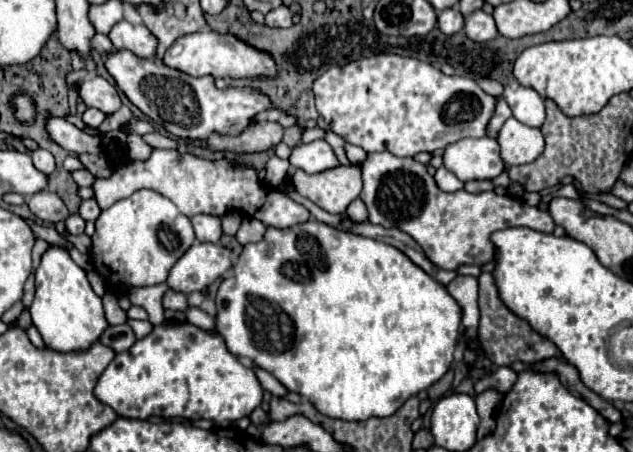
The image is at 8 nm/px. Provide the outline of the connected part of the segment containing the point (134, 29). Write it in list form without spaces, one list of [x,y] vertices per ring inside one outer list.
[[[121,20],[113,26],[113,30],[109,32],[109,38],[117,50],[127,48],[135,56],[149,58],[149,60],[155,58],[157,38],[143,24],[131,24],[127,20]]]

